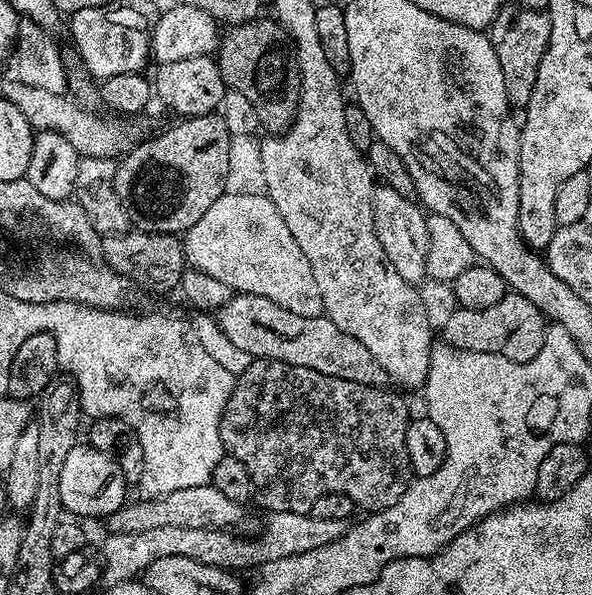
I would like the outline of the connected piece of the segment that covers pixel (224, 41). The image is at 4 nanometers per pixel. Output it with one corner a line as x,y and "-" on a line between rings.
257,17
248,23
238,23
227,28
223,32
218,43
218,50
214,58
220,72
225,88
230,91
243,93
250,105
254,105
254,113
258,113
260,127
268,133
283,133
296,120
296,106
300,104
300,68
296,66
293,56
284,52
286,47
286,35
279,23
271,18

